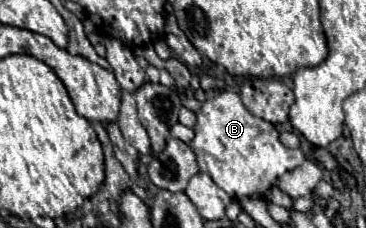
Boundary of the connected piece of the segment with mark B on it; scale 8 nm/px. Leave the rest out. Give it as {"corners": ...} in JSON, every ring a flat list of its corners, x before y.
{"corners":[[217,92,207,100,197,112,193,132,195,138,189,142,189,148,197,156,199,170,205,170,213,182,235,200,245,196,263,198,285,172,291,172,305,162,301,150,285,148,279,142,279,132,273,124,247,112,237,92]]}

